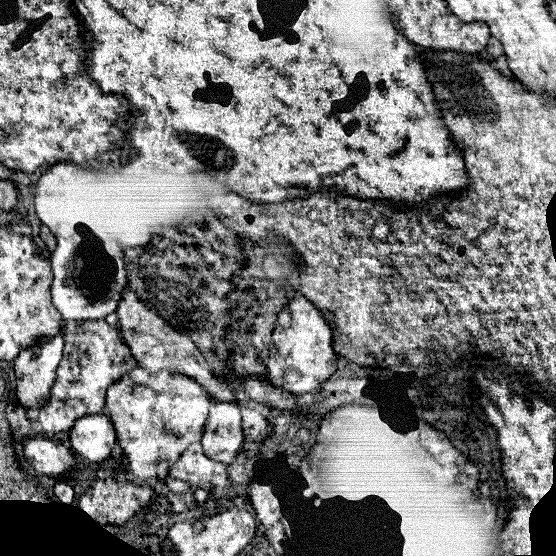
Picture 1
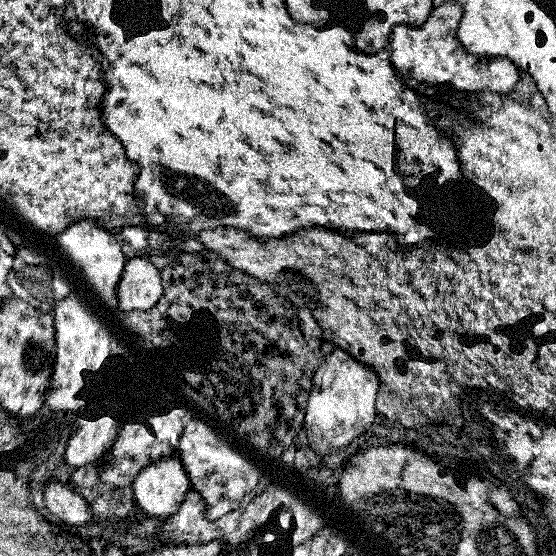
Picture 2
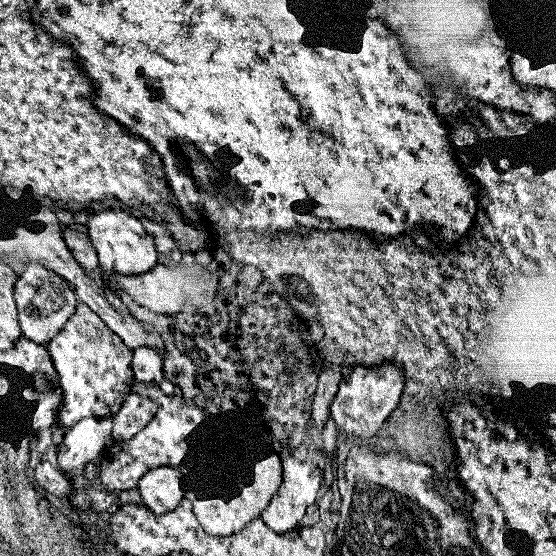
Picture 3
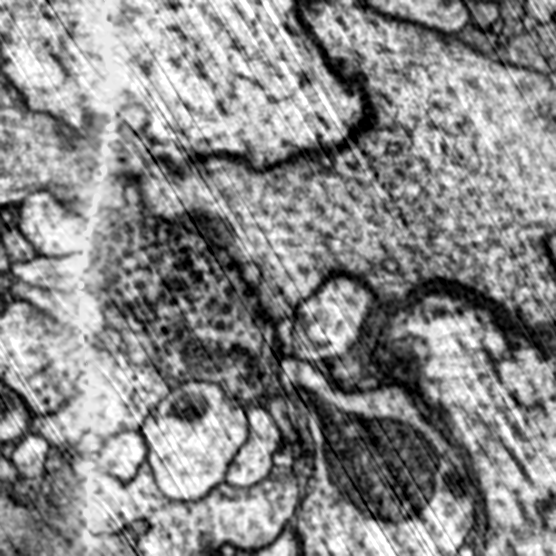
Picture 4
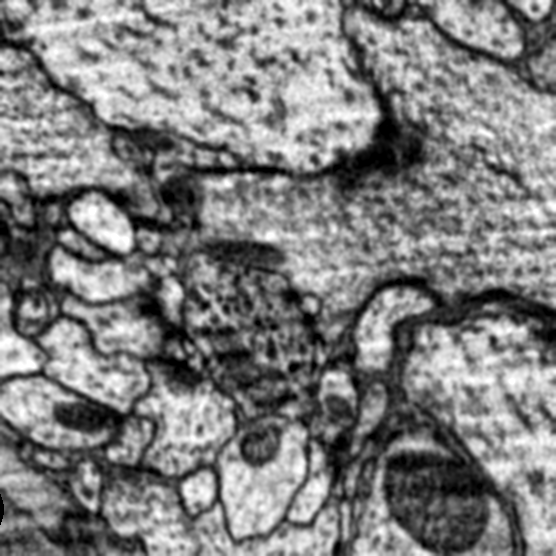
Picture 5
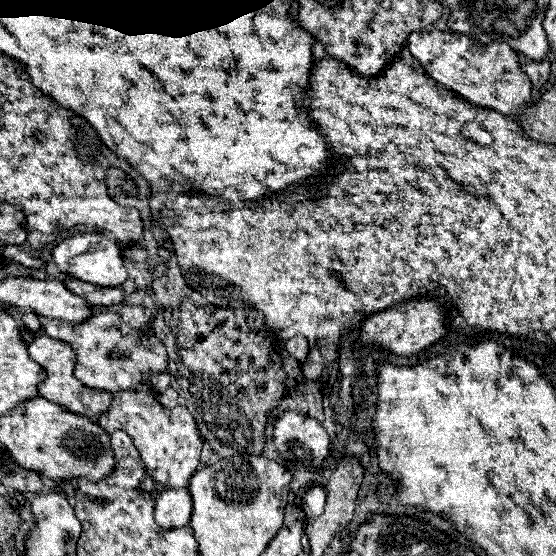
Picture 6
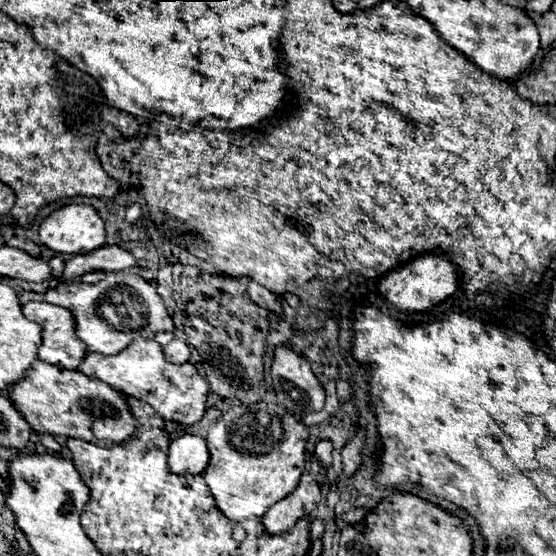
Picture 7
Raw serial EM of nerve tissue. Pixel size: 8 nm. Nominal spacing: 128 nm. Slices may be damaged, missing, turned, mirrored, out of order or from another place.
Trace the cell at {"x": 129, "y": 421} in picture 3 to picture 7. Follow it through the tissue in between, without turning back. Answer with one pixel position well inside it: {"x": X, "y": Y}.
{"x": 136, "y": 504}

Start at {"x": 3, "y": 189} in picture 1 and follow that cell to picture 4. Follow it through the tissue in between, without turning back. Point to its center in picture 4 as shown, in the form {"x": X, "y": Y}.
{"x": 18, "y": 248}

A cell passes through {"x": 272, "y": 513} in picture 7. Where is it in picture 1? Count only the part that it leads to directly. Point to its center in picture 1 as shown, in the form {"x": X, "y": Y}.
{"x": 222, "y": 437}

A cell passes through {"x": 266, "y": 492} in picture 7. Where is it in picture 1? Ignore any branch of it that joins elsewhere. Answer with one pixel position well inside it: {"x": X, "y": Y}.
{"x": 157, "y": 416}

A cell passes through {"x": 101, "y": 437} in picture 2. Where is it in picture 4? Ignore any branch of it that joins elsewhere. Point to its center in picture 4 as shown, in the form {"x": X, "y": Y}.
{"x": 28, "y": 459}

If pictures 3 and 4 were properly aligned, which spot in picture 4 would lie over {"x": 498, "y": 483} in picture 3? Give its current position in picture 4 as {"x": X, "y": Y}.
{"x": 484, "y": 393}

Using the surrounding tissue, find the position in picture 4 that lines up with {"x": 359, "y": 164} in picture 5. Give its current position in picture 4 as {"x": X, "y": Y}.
{"x": 289, "y": 128}

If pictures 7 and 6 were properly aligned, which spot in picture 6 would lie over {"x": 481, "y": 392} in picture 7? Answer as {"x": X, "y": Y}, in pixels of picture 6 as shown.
{"x": 481, "y": 420}

